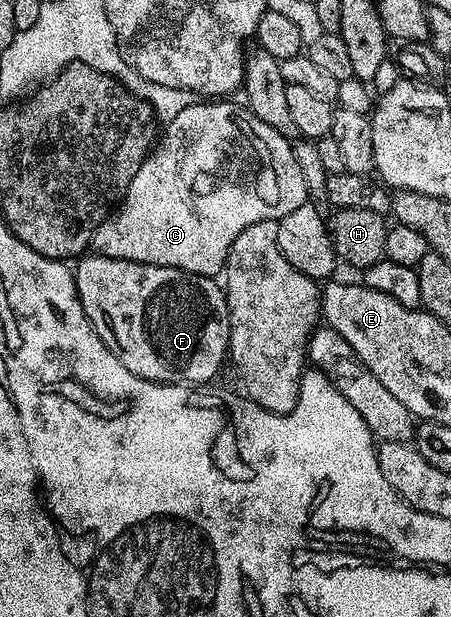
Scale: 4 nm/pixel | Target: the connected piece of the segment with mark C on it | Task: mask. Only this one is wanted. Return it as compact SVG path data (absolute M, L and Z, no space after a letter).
M214 98L209 102L196 102L188 106L188 110L180 110L176 118L165 121L163 130L157 137L152 151L146 157L146 161L136 170L136 178L126 187L126 195L122 197L117 205L116 211L106 217L106 221L94 232L92 248L99 256L108 258L120 258L121 260L135 260L141 264L155 264L158 268L179 268L185 272L191 272L197 276L217 277L223 271L226 255L230 252L232 242L236 242L238 235L248 226L252 226L261 220L280 221L284 214L292 214L296 206L304 203L304 189L302 186L302 175L294 164L293 155L288 154L287 137L281 136L268 122L260 122L256 114L252 114L249 108L241 103L229 104L226 98Z

